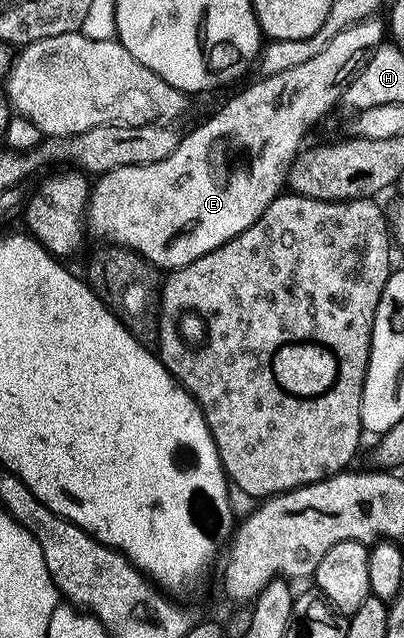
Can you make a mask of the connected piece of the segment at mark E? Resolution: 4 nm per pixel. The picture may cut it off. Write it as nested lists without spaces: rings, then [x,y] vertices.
[[[379,16],[369,17],[367,21],[360,21],[357,25],[346,27],[346,31],[339,33],[335,39],[330,39],[330,43],[326,47],[322,47],[322,51],[318,51],[318,55],[314,55],[314,59],[310,59],[298,67],[290,67],[290,71],[278,71],[278,75],[274,75],[273,77],[261,76],[259,78],[260,81],[246,86],[241,93],[234,94],[213,117],[206,118],[197,129],[190,130],[185,137],[183,134],[177,140],[174,151],[170,155],[166,155],[166,159],[158,159],[158,163],[118,167],[109,173],[99,174],[95,178],[88,195],[88,208],[86,210],[87,232],[91,236],[93,233],[94,236],[101,237],[104,243],[107,243],[109,246],[119,247],[121,249],[133,249],[139,257],[145,257],[151,265],[156,266],[161,271],[171,271],[194,263],[194,259],[198,259],[210,251],[222,247],[222,243],[226,243],[230,239],[234,239],[234,235],[246,231],[246,227],[250,227],[250,223],[254,223],[260,218],[262,211],[266,211],[266,207],[270,207],[272,200],[281,196],[288,179],[288,170],[291,169],[292,162],[296,159],[296,154],[301,152],[302,146],[305,144],[303,141],[304,136],[308,133],[308,127],[314,124],[323,113],[328,113],[336,104],[338,106],[341,104],[348,84],[359,75],[360,70],[363,69],[369,57],[372,56],[372,52],[379,45],[385,44],[386,25],[385,22],[383,25],[380,20],[381,18]]]

